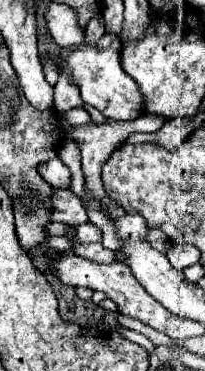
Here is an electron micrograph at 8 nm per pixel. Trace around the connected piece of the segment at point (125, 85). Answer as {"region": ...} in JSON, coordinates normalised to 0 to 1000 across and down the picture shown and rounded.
{"region":[[[512,89],[512,100],[454,127],[385,127],[337,148],[327,175],[356,197],[356,224],[395,240],[395,261],[415,278],[473,288],[522,321],[668,321],[698,310],[698,256],[678,251],[668,224],[610,202],[590,181],[590,105],[551,89]]]}

